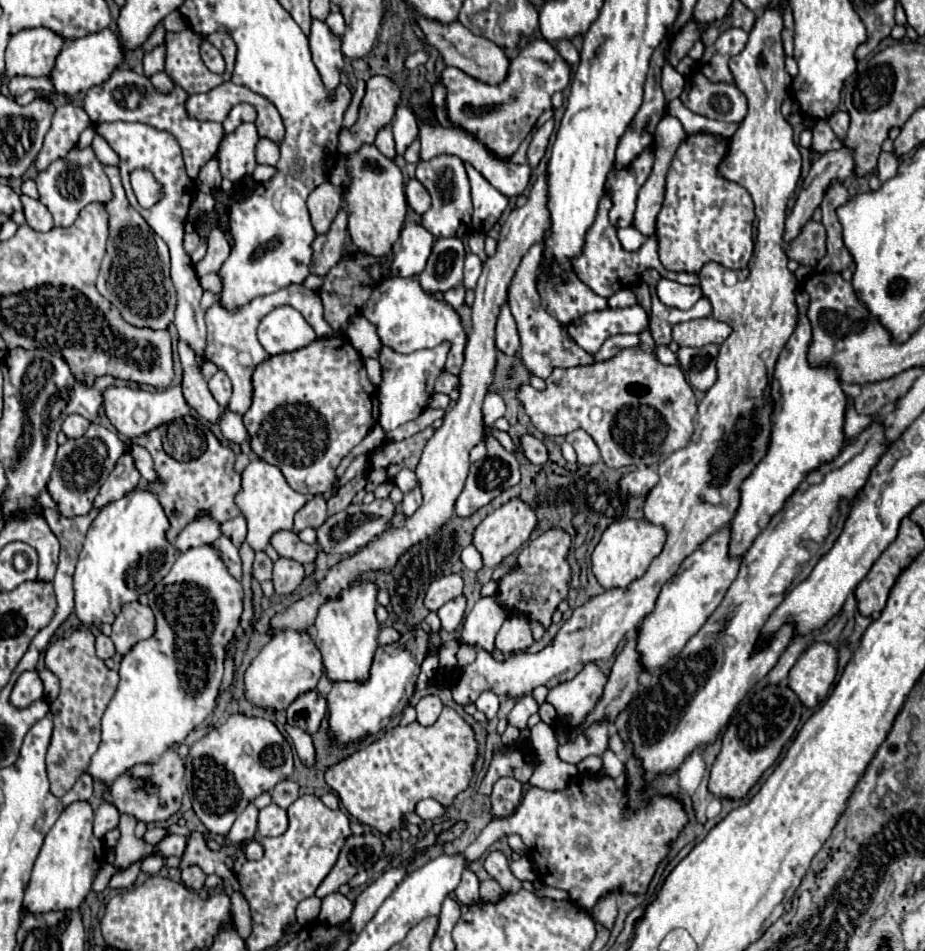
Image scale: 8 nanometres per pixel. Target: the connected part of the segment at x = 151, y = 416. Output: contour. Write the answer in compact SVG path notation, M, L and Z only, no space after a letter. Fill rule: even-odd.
M180 385L166 389L166 391L156 391L156 393L142 391L142 389L130 389L130 387L110 387L104 391L104 409L106 409L110 423L118 429L118 433L128 437L130 441L156 429L158 425L170 423L178 417L184 417L190 411Z

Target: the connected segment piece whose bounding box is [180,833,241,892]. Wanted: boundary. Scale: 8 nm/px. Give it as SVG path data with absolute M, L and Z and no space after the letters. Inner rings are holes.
M192 833L188 837L188 847L184 851L180 869L188 867L188 865L198 865L206 875L214 873L214 875L229 881L234 891L240 892L240 884L236 876L224 863L228 857L234 857L235 852L236 848L228 845L214 851L206 845L206 841L202 839L202 833Z

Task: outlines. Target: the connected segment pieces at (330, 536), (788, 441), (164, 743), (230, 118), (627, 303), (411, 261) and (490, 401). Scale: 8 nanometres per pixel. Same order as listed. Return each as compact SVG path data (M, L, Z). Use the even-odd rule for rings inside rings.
M376 499L370 505L358 503L358 505L348 505L344 511L330 515L318 529L316 529L316 539L320 549L326 555L352 555L356 553L360 547L364 547L364 543L372 541L376 535L380 535L380 531L384 531L384 527L388 527L388 519L392 519L392 515L396 513L396 507L390 499Z
M800 291L796 295L798 305L798 325L788 339L784 351L776 361L774 377L780 383L782 405L776 415L772 415L770 445L756 469L740 485L740 505L730 523L730 557L742 557L758 533L770 523L770 519L784 507L786 499L796 491L808 473L824 463L834 461L844 447L844 411L846 395L836 379L836 371L830 367L808 367L806 351L812 331L808 327L808 295Z
M204 545L204 547L192 547L188 549L186 553L180 553L170 569L170 573L160 579L154 589L148 593L148 607L152 609L154 613L154 621L156 621L156 631L150 639L144 639L144 641L138 641L124 657L122 657L122 663L120 663L120 683L118 683L118 689L116 689L116 695L112 697L108 709L104 711L102 715L102 743L98 747L98 751L92 755L90 759L90 765L88 765L88 771L92 775L94 781L100 781L102 785L110 787L120 775L124 775L130 767L138 765L138 763L144 763L144 765L150 765L150 763L156 763L160 759L160 755L164 751L168 751L170 747L182 743L186 739L186 735L196 727L200 725L216 707L216 697L218 697L218 687L220 687L220 681L222 681L222 675L224 675L224 669L222 669L222 663L224 663L224 647L226 643L232 641L234 637L234 631L240 623L240 615L242 615L242 601L244 601L244 591L242 591L242 585L240 581L232 579L232 575L228 575L226 567L224 567L224 561L220 559L220 555L210 547L210 545Z
M248 103L237 104L222 123L224 137L234 132L244 121L256 121L256 109Z
M612 295L608 297L608 307L616 309L616 307L632 307L636 305L636 295Z
M416 221L404 225L400 235L400 247L394 251L390 271L396 277L416 277L424 271L428 255L432 253L434 239Z
M488 391L486 397L484 397L484 407L482 407L482 413L484 413L484 425L492 427L494 421L496 421L498 417L504 415L504 411L506 411L506 407L504 407L502 397L500 397L498 393L494 393L494 391Z

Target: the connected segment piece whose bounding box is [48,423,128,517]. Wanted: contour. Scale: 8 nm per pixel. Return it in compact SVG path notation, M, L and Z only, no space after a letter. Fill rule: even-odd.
M92 423L90 429L78 437L78 439L68 439L64 445L58 447L56 455L56 467L52 471L52 479L48 483L48 493L52 499L58 503L60 513L64 517L78 517L78 515L88 515L94 503L94 497L106 477L112 473L116 467L118 459L128 451L126 443L106 427Z

